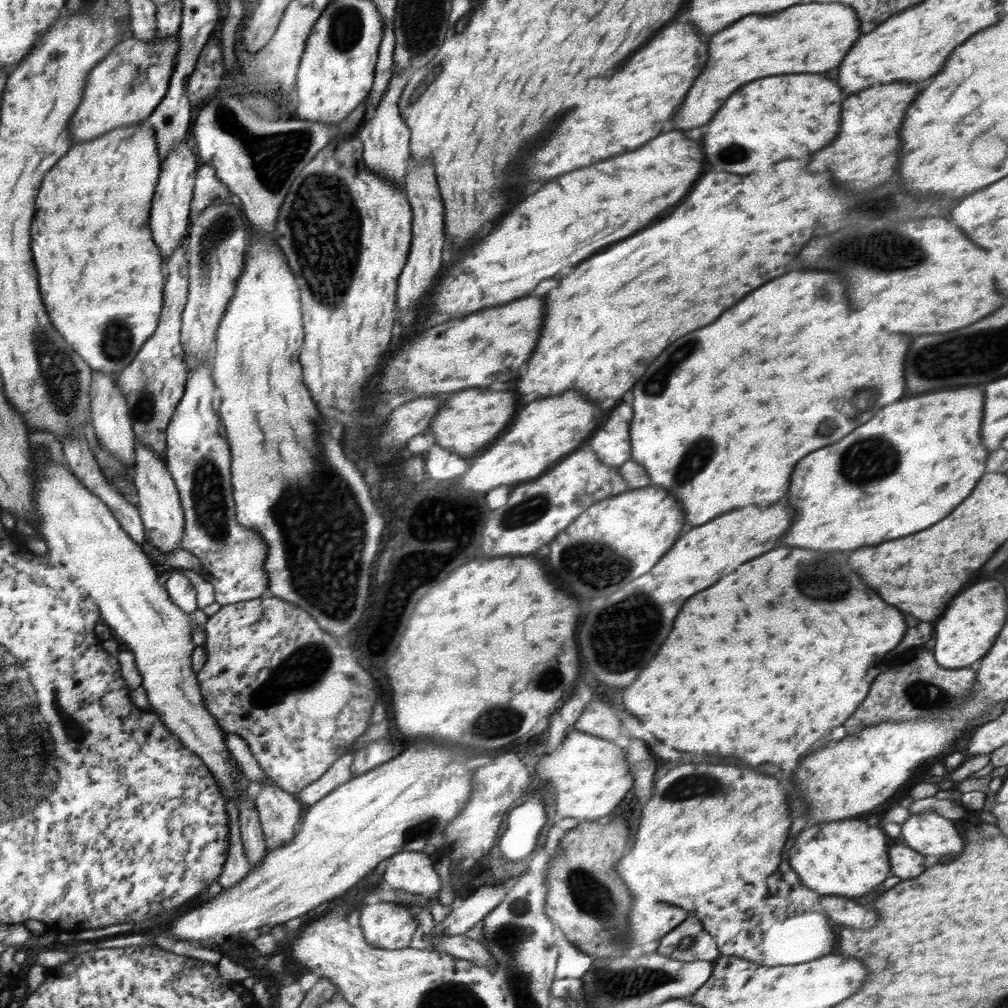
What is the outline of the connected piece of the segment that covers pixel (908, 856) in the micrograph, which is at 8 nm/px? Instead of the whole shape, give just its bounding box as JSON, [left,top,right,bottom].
[888,844,928,880]

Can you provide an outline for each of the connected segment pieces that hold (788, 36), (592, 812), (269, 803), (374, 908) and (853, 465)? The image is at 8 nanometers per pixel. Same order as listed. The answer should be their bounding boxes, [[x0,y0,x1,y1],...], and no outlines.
[[674,4,860,130],[536,729,633,821],[254,783,302,850],[360,901,417,950],[782,388,990,550]]

